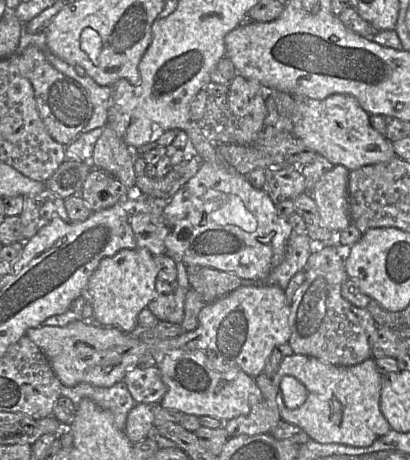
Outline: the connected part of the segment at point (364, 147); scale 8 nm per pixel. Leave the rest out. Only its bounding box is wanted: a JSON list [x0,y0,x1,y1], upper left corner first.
[290,94,394,171]

